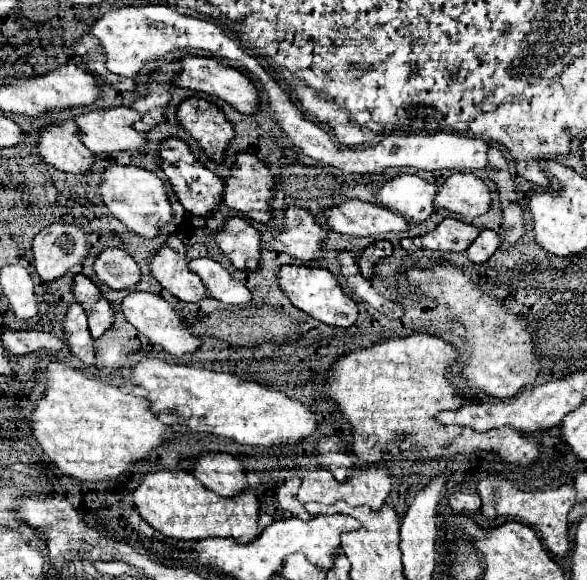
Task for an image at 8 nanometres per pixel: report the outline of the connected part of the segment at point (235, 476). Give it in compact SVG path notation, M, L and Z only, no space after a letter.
M207 453L199 457L193 475L207 489L225 499L251 489L245 479L245 469L241 461L229 453L215 453L215 455Z

